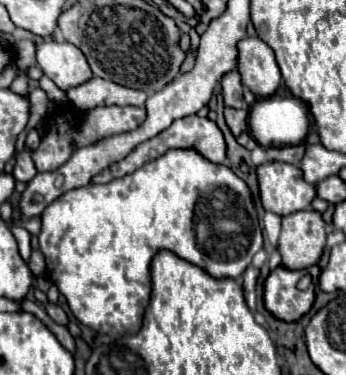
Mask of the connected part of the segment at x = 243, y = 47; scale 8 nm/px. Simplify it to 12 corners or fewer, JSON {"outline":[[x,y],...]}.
{"outline":[[258,37],[236,47],[242,85],[256,97],[280,85],[274,51]]}

